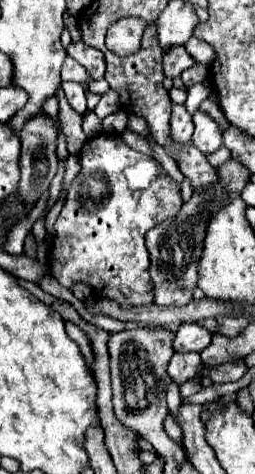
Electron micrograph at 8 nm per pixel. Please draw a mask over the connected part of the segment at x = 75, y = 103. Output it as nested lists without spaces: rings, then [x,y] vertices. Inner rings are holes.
[[[62,83],[62,89],[66,93],[68,103],[72,105],[74,111],[78,111],[80,115],[86,113],[86,93],[82,89],[80,83]]]

